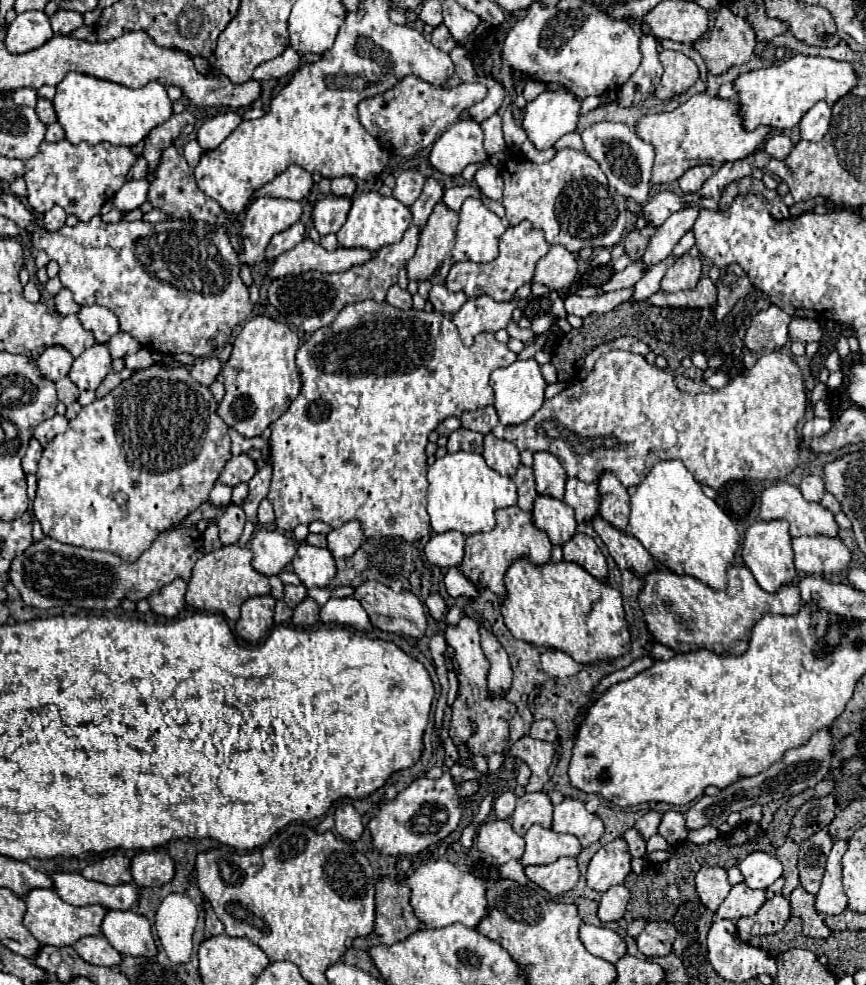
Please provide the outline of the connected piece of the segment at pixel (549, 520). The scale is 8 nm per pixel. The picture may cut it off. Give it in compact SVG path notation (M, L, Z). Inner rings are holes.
M537 496L535 506L533 506L533 524L547 532L553 544L563 544L575 534L575 516L573 508L567 506L563 500L549 498L549 496Z

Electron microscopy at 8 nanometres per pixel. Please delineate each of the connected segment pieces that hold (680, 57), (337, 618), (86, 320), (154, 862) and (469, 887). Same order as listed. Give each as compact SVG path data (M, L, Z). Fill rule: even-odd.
M663 50L659 54L659 60L661 60L665 72L663 72L663 78L655 90L655 96L661 100L673 98L675 94L685 92L699 78L697 64L683 52Z
M331 598L325 606L321 606L321 620L325 624L341 624L353 626L357 630L371 630L369 616L355 598Z
M93 304L93 306L81 306L81 310L79 310L77 316L79 316L83 328L89 330L89 332L93 332L95 340L101 342L101 344L107 342L113 334L119 332L119 320L117 320L117 316L109 308L105 308L105 306L97 306L97 304Z
M139 852L131 860L131 874L137 886L163 886L173 880L175 864L167 852Z
M447 860L427 862L419 870L415 870L415 874L405 880L405 884L411 888L411 906L425 928L445 928L455 922L461 922L467 928L477 928L479 922L491 912L487 886L483 884L483 880L471 872L459 870Z

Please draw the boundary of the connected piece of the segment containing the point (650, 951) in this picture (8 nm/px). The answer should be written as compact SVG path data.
M647 922L637 938L639 952L645 956L667 956L673 950L677 928L671 922Z

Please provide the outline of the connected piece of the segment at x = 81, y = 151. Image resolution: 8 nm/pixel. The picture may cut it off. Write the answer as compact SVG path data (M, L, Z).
M61 140L61 142L43 142L41 150L37 156L29 158L25 162L25 182L27 182L27 204L35 214L45 214L47 210L51 210L53 206L61 206L67 214L77 216L81 222L89 222L93 216L99 214L99 208L113 198L113 194L125 184L125 176L131 170L131 166L135 164L137 154L131 152L129 146L113 146L109 142L101 142L101 144L87 144L87 142L79 142L79 144L71 144L69 140Z

